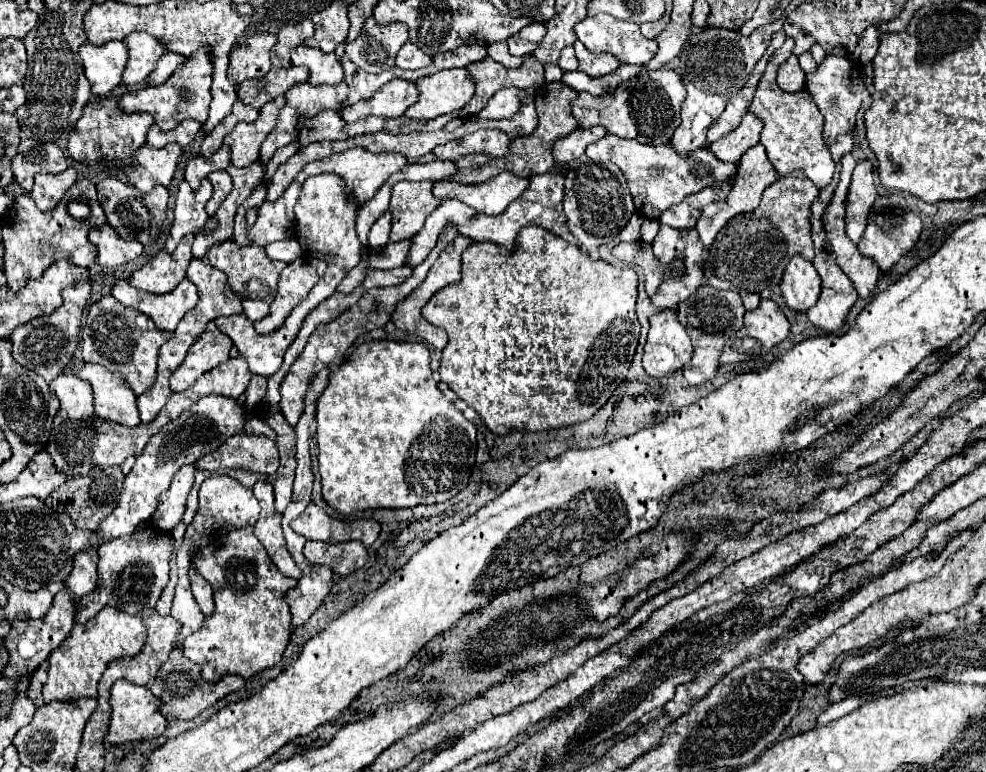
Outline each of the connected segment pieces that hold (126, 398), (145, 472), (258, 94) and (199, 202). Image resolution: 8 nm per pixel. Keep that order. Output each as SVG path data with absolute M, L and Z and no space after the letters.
M85 363L77 375L91 383L95 397L93 399L95 413L101 419L121 423L127 427L135 427L141 423L135 393L129 389L123 377L109 373L101 365L93 363Z
M207 395L201 397L201 401L197 401L195 405L191 405L181 417L161 427L161 431L149 439L143 453L137 457L133 469L125 477L121 489L121 503L101 523L99 533L105 535L107 539L133 533L139 521L151 517L151 513L157 507L159 495L165 493L165 489L169 489L177 469L181 469L185 463L195 463L205 453L209 453L213 441L225 441L231 435L241 433L243 423L247 421L249 415L251 411L239 407L235 399L221 397L221 395Z
M295 65L287 69L271 67L271 71L265 77L243 81L237 89L237 95L247 105L261 109L267 101L273 101L273 97L285 95L287 89L291 89L291 85L307 81L309 81L309 71L305 67L295 67Z
M205 179L197 191L193 191L185 181L179 185L177 201L175 201L175 221L167 237L167 253L173 253L177 243L187 235L187 233L197 233L203 229L207 221L205 213L205 203L209 201L213 193L213 185Z

